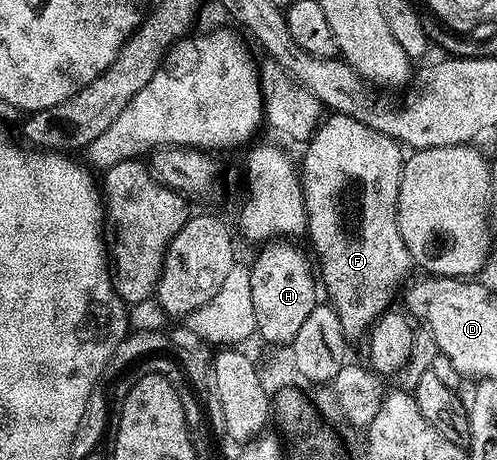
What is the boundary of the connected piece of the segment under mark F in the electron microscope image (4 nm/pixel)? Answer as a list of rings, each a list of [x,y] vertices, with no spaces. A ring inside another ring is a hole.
[[[333,113],[316,128],[304,149],[304,167],[302,163],[299,172],[304,189],[304,208],[308,214],[306,239],[312,242],[320,258],[318,279],[323,294],[324,291],[328,294],[327,302],[338,313],[338,321],[342,323],[345,336],[363,336],[373,321],[393,306],[392,294],[396,286],[403,281],[404,274],[414,267],[406,249],[406,241],[402,241],[396,216],[400,174],[406,155],[395,139],[353,117]]]

